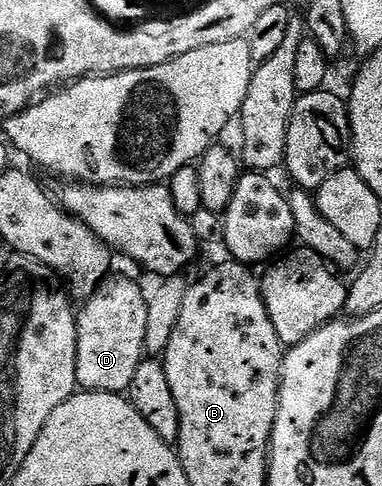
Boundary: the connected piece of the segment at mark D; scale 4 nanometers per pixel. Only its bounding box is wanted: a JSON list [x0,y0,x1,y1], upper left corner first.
[76,276,148,395]

